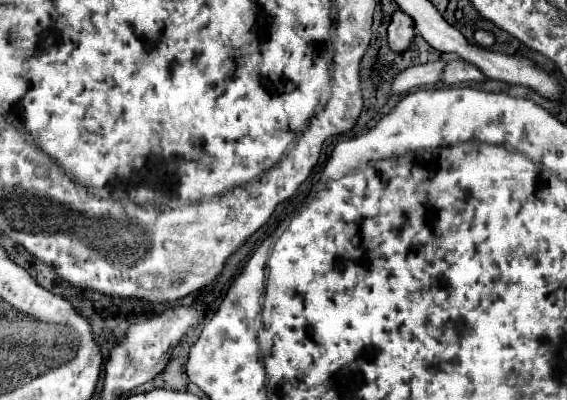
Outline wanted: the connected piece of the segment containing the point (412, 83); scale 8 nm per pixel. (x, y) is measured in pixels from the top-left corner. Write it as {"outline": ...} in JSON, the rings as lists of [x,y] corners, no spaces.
{"outline":[[[434,61],[434,63],[426,63],[426,65],[416,65],[416,67],[408,67],[402,73],[398,73],[398,77],[392,83],[392,93],[406,93],[410,89],[418,89],[418,87],[426,87],[426,85],[436,85],[442,79],[442,71],[446,67],[446,61]]]}

